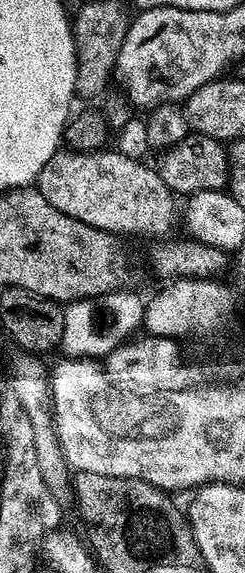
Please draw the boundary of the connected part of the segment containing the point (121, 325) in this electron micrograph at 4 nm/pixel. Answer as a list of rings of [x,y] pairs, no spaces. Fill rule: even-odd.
[[[120,289],[117,291],[112,291],[109,294],[105,294],[100,297],[96,297],[94,299],[79,299],[74,300],[73,302],[69,303],[64,308],[64,317],[63,317],[63,347],[66,347],[66,352],[69,352],[73,355],[84,355],[87,357],[105,357],[108,352],[113,350],[113,348],[119,346],[120,343],[124,342],[127,338],[130,338],[135,332],[133,332],[138,326],[141,327],[144,322],[144,313],[146,311],[146,302],[144,301],[143,297],[140,297],[139,294],[131,292],[131,289]]]

